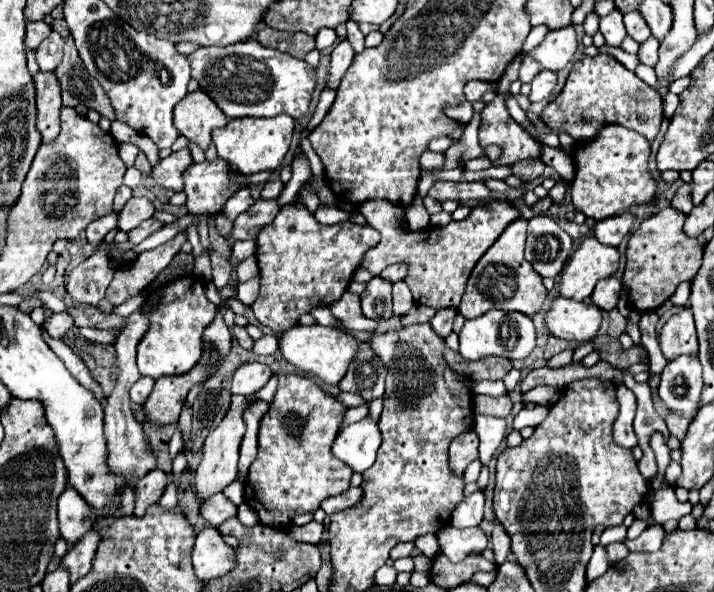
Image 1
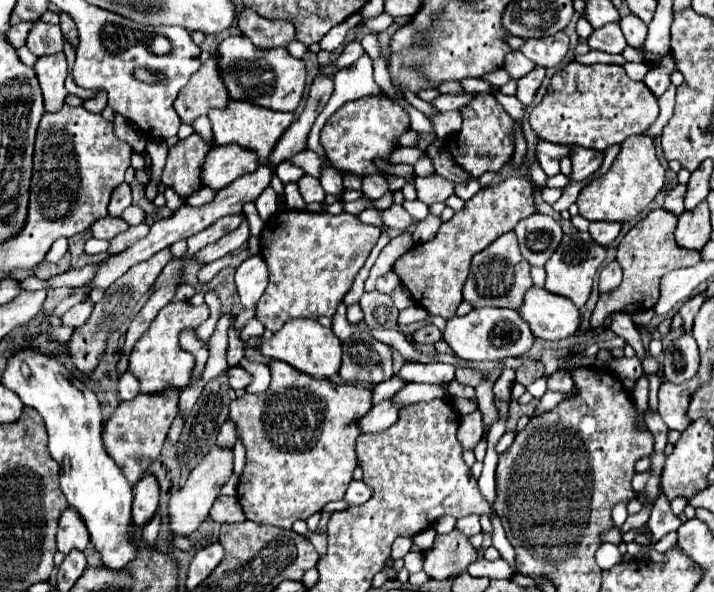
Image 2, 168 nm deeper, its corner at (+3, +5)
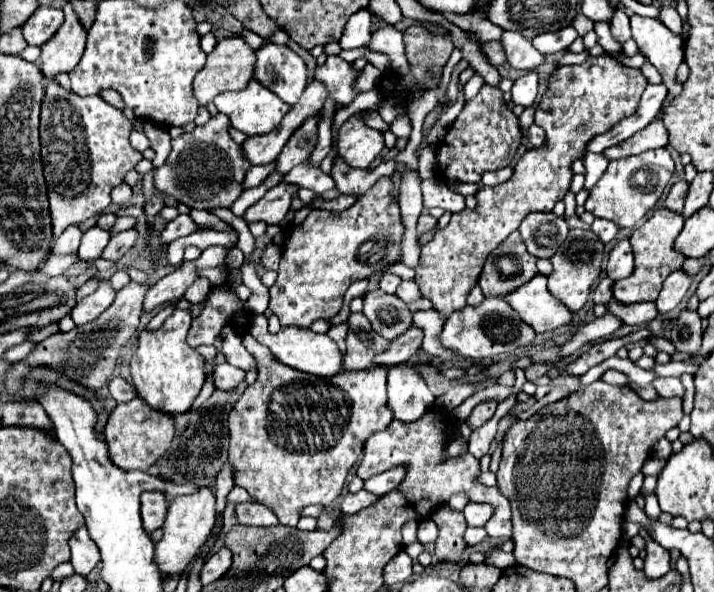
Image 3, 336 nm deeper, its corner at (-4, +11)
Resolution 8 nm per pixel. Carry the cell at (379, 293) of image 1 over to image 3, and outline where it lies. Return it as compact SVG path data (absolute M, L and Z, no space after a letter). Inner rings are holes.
M382 289L364 295L364 315L372 323L372 329L390 341L400 337L412 323L408 305L396 295L382 293Z

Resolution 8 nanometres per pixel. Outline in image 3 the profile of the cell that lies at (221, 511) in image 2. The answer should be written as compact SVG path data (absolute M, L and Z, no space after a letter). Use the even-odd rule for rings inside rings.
M240 503L240 505L236 505L236 517L238 517L238 523L242 523L242 525L260 525L260 527L278 525L276 515L260 503Z

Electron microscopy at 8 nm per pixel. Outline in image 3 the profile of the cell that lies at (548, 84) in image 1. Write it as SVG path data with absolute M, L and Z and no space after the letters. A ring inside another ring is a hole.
M530 71L514 81L512 101L522 107L530 107L536 101L536 93L538 93L538 73Z

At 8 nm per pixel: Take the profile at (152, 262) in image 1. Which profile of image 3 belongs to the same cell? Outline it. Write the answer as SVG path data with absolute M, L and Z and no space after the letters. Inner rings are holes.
M132 281L116 293L116 299L112 301L112 305L98 319L94 319L94 321L90 321L82 327L76 327L68 333L50 335L48 339L38 343L36 349L24 361L16 363L8 371L6 391L16 393L20 389L20 383L22 383L24 375L28 373L28 367L32 367L32 365L50 365L50 367L62 371L64 375L68 375L70 379L82 383L84 387L88 387L92 391L98 391L112 377L112 371L116 367L120 349L136 333L136 327L138 327L140 315L142 315L142 301L144 301L148 289L150 289L148 285L140 285L140 283Z

